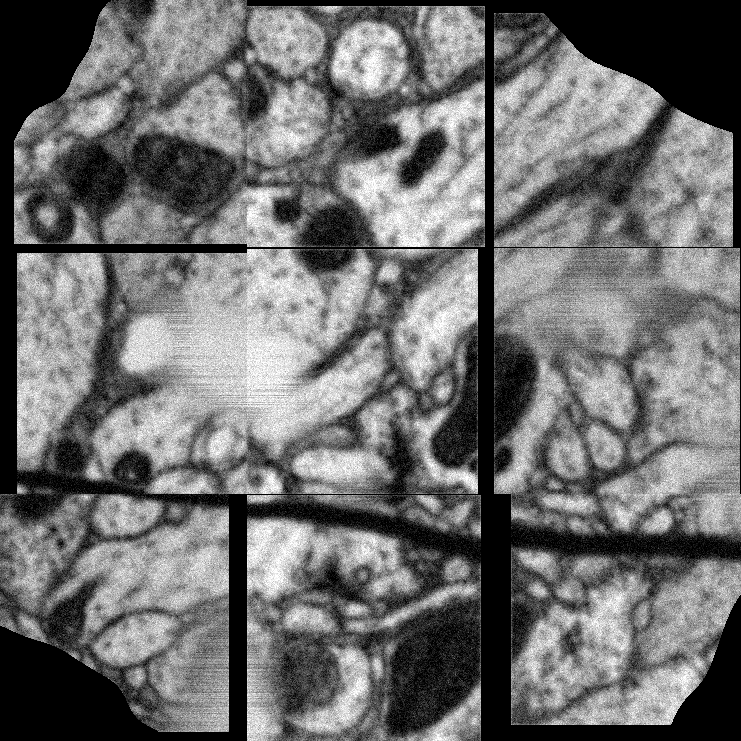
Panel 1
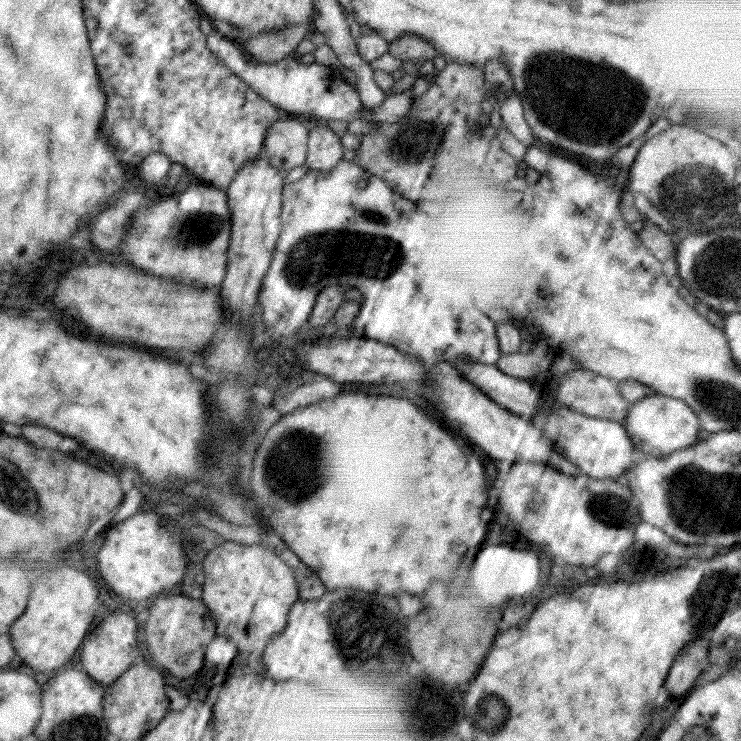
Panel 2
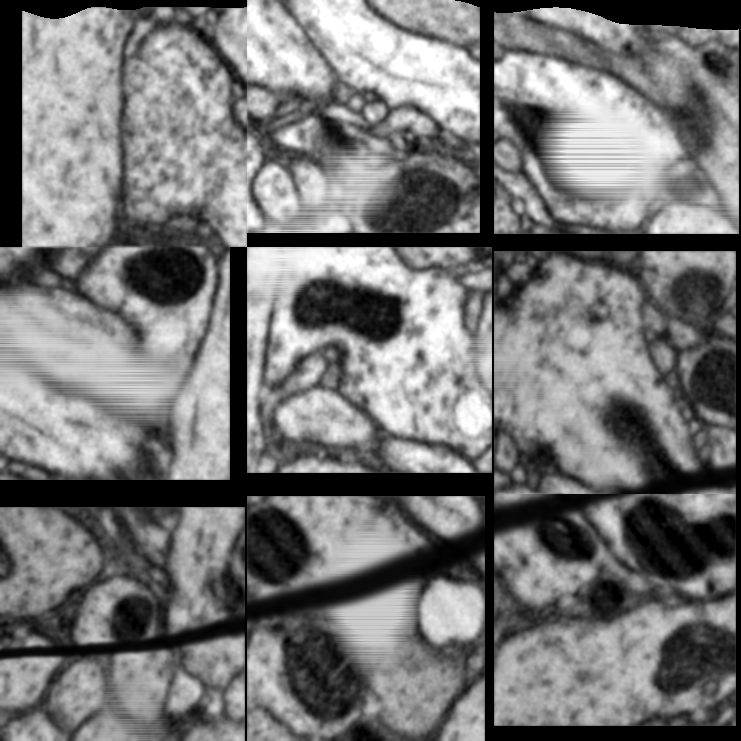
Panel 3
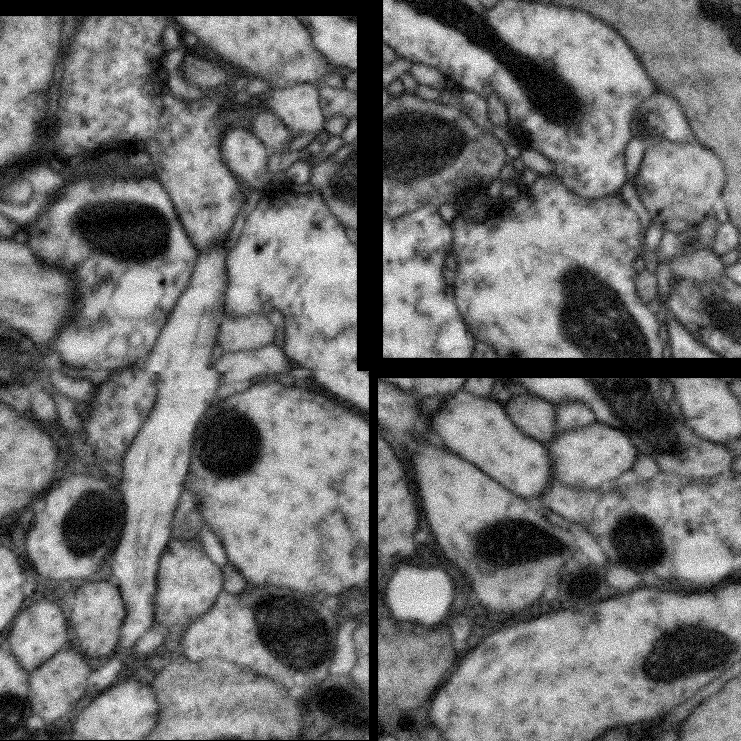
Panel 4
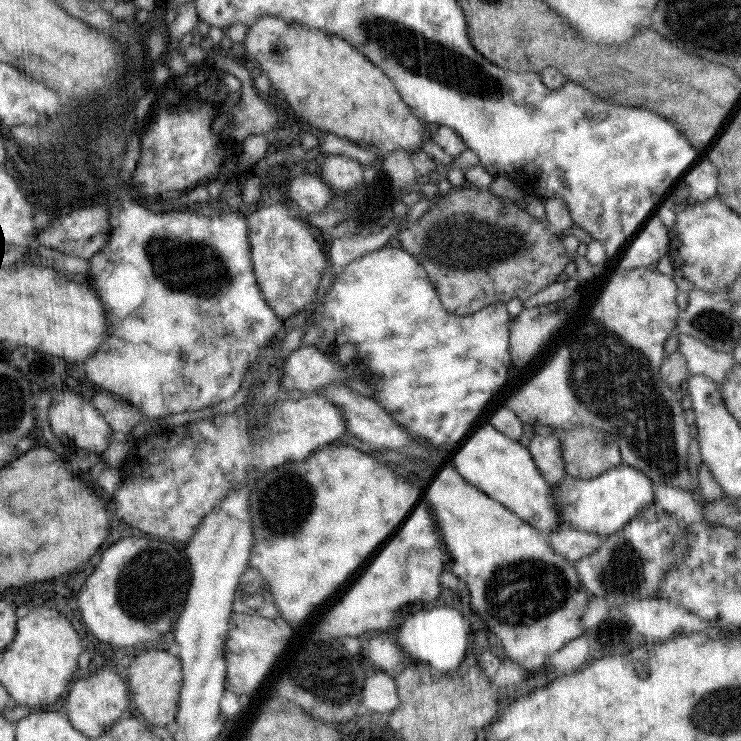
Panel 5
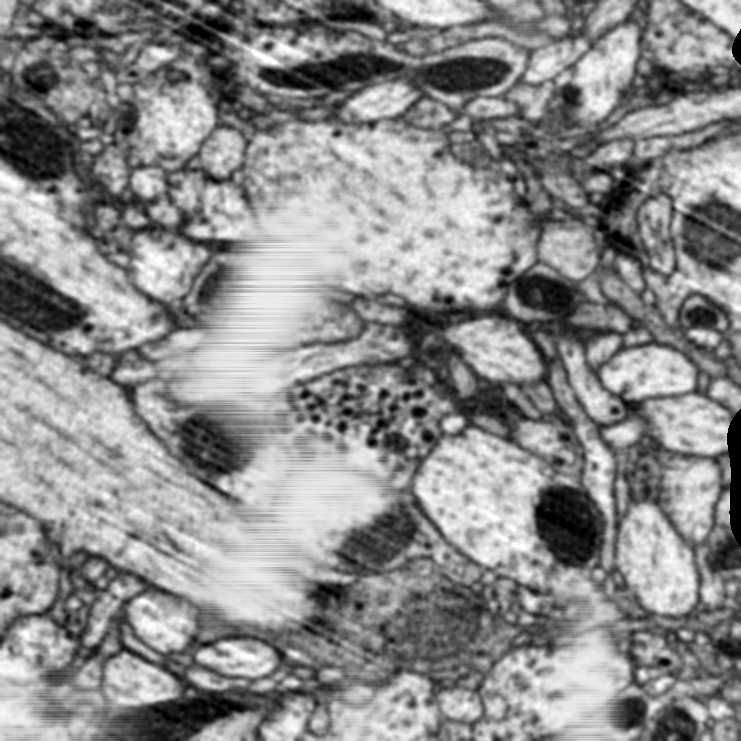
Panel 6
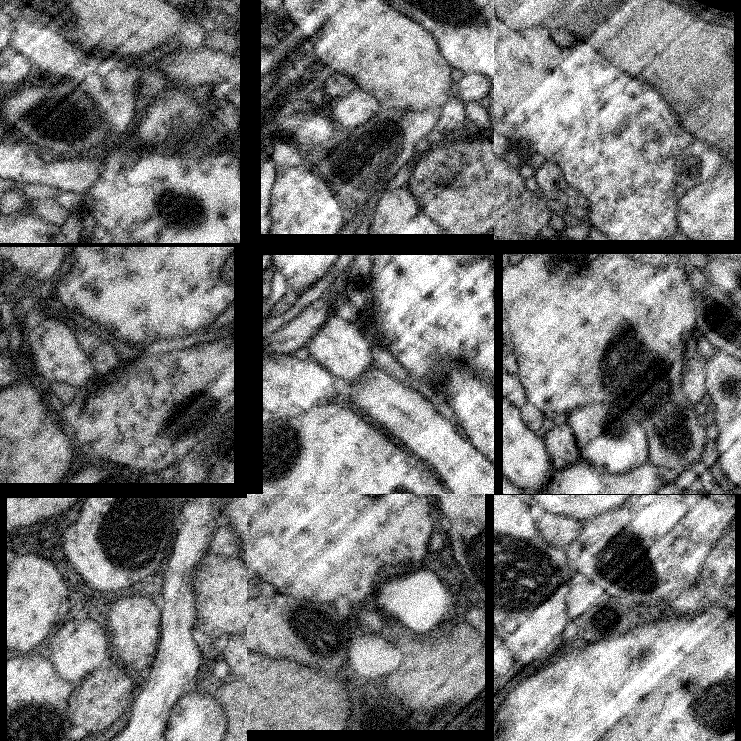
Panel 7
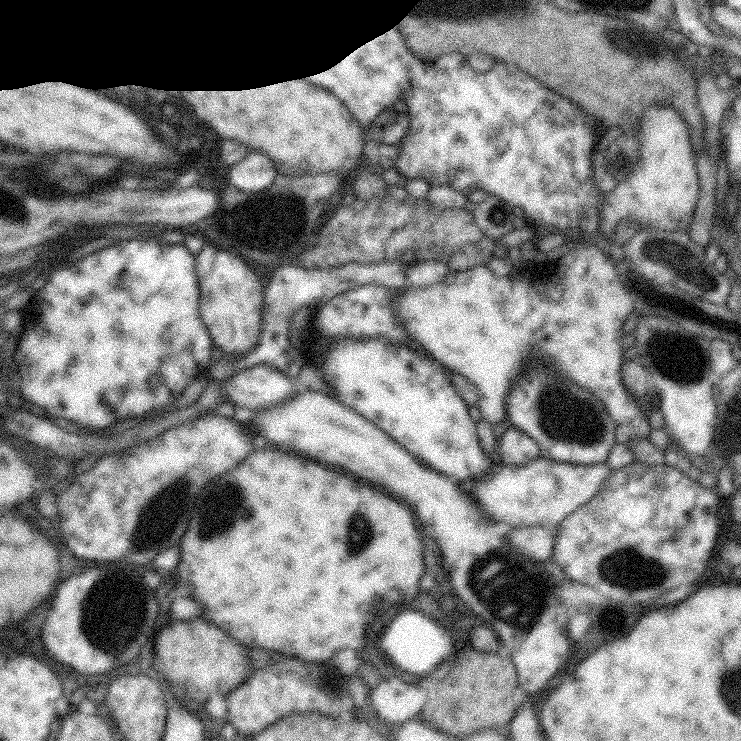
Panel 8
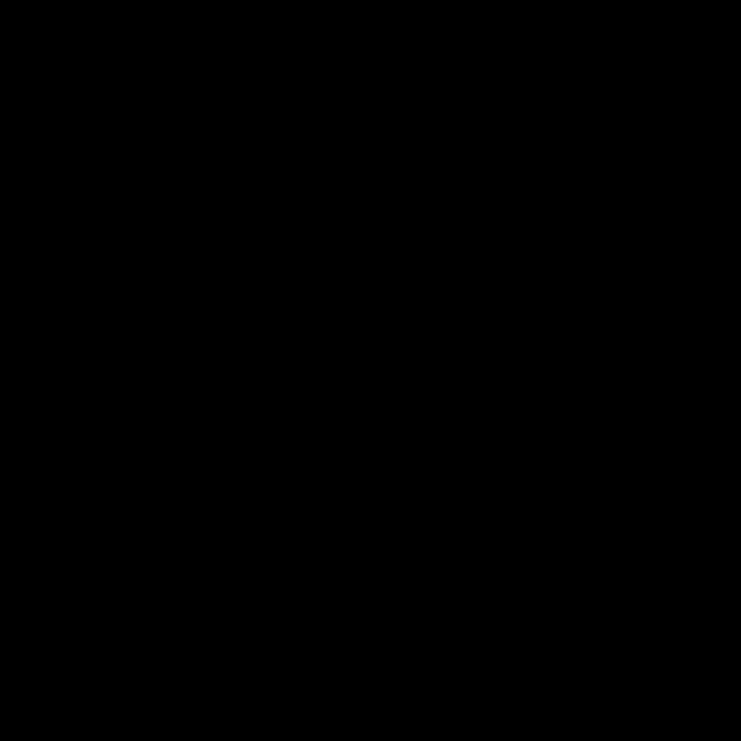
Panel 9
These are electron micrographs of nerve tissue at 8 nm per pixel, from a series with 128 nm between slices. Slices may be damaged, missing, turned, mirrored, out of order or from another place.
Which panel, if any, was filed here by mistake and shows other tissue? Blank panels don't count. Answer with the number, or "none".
6

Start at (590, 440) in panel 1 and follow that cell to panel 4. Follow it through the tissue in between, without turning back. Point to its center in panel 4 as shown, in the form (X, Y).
(243, 152)

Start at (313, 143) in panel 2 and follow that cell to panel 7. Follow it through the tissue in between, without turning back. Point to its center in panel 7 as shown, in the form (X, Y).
(358, 107)

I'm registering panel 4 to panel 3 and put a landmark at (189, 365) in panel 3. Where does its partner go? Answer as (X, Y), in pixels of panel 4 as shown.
(161, 321)

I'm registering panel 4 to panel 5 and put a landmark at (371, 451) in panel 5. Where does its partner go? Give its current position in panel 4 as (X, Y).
(304, 381)

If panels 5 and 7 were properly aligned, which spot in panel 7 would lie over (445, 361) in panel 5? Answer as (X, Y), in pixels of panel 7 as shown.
(446, 320)

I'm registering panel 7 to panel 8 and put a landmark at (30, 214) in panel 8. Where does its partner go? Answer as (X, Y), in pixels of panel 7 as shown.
(101, 117)

